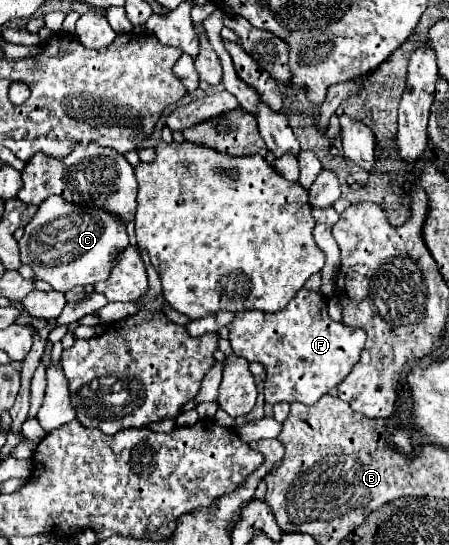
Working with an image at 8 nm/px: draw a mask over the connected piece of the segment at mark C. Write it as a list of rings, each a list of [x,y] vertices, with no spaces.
[[[49,196],[33,216],[33,220],[25,226],[25,234],[19,240],[21,262],[33,266],[35,276],[49,282],[57,292],[67,292],[79,284],[97,284],[111,276],[111,270],[117,264],[117,254],[129,246],[129,236],[123,220],[103,208],[81,208],[77,204],[69,204],[61,196]]]

